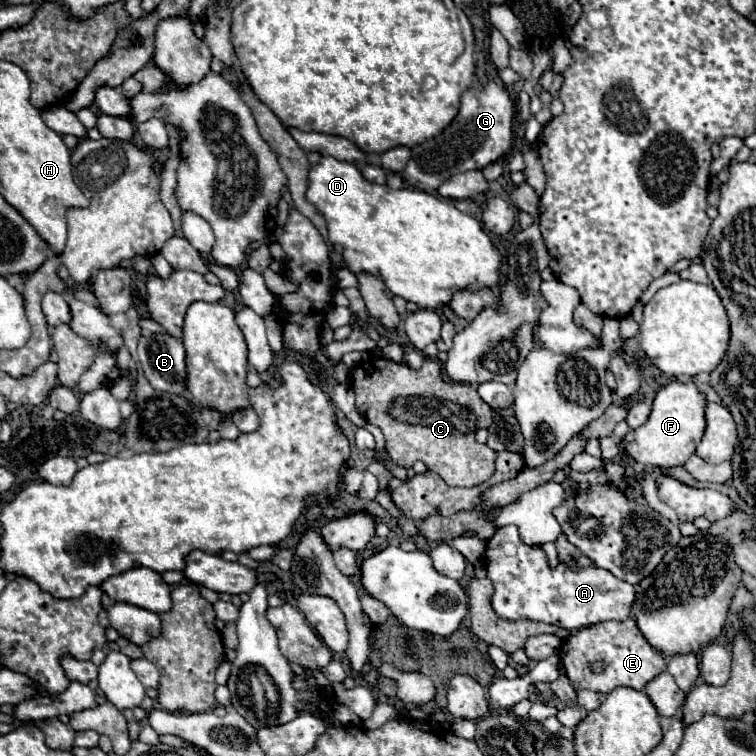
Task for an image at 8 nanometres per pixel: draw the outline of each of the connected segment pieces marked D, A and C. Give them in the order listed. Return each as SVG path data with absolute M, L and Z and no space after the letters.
M324 156L316 166L312 166L308 180L310 186L306 198L322 212L328 224L328 240L344 256L344 266L352 272L378 272L394 296L402 296L418 308L436 310L446 306L456 292L464 292L464 288L500 286L502 254L484 232L482 224L454 208L450 200L438 200L436 196L414 188L392 190L388 186L370 184L364 180L356 164L340 162L332 156Z
M498 528L486 544L484 560L488 578L494 584L492 608L504 620L536 620L566 630L580 630L606 620L630 618L630 606L634 602L632 584L598 566L572 568L572 564L558 562L558 566L552 568L542 546L524 544L518 528Z
M372 356L352 370L352 388L356 392L358 412L370 424L378 426L384 432L386 450L396 464L408 468L416 460L422 460L428 470L436 472L448 486L476 486L486 482L494 474L496 452L490 450L486 444L478 444L474 440L474 432L478 428L488 428L492 424L490 406L478 398L474 386L444 382L436 360L426 358L420 370L412 370L406 364L396 364L382 356Z

